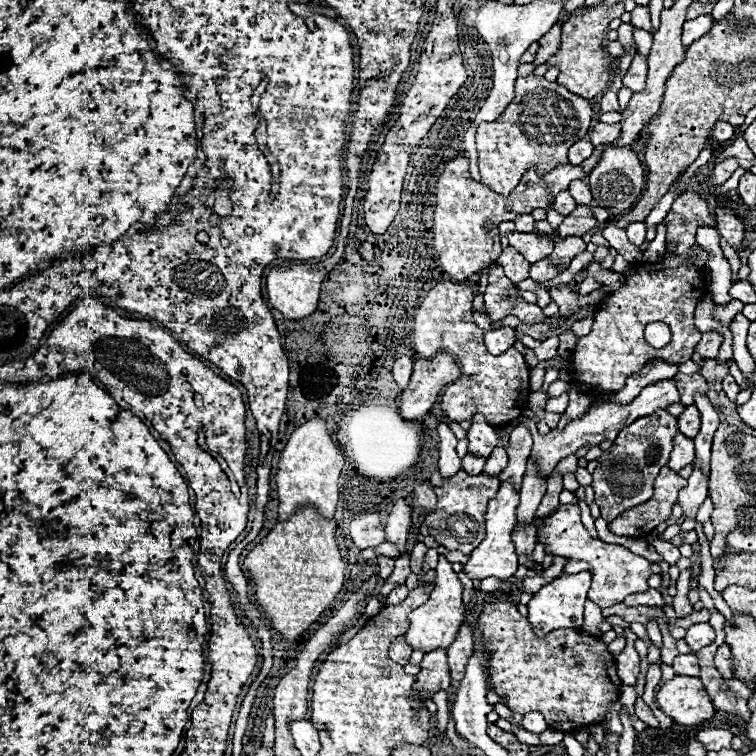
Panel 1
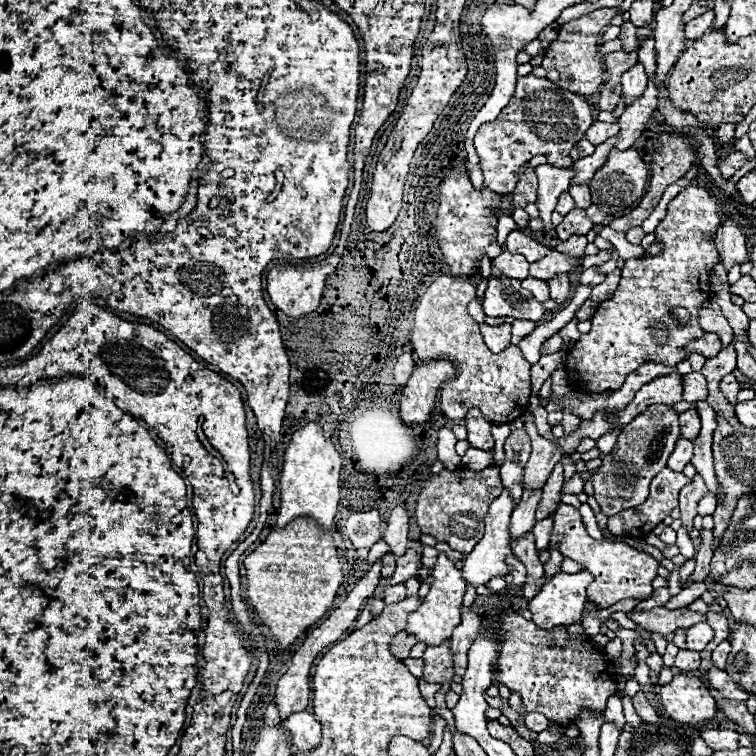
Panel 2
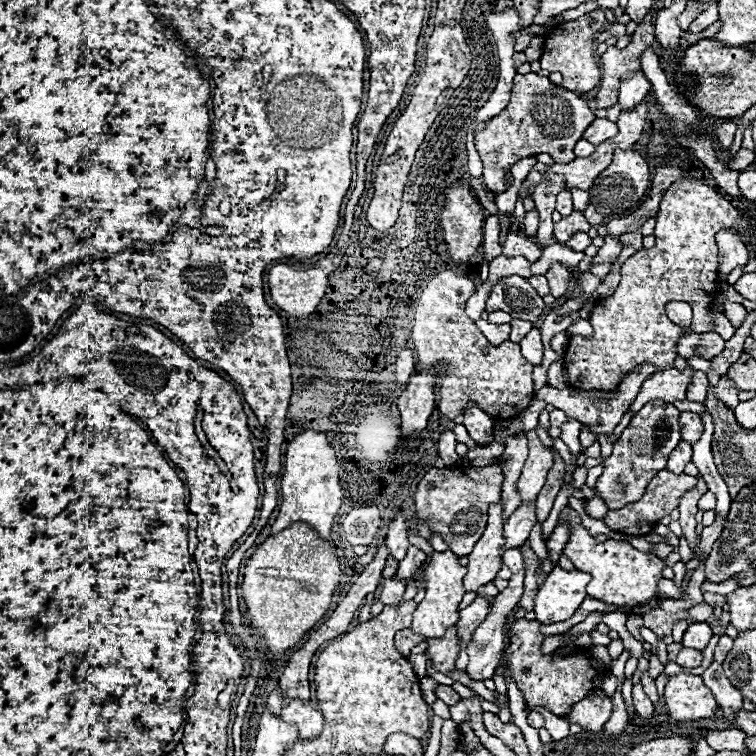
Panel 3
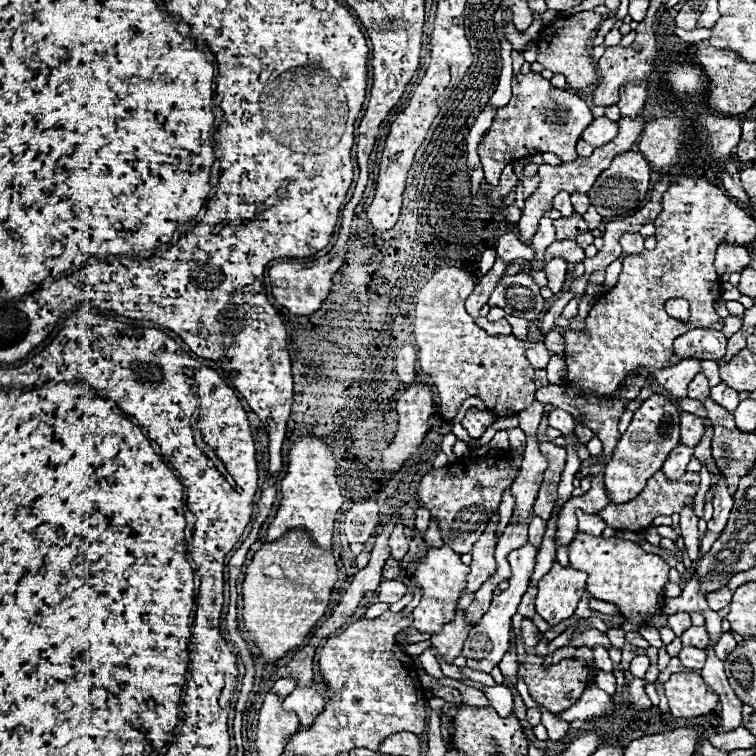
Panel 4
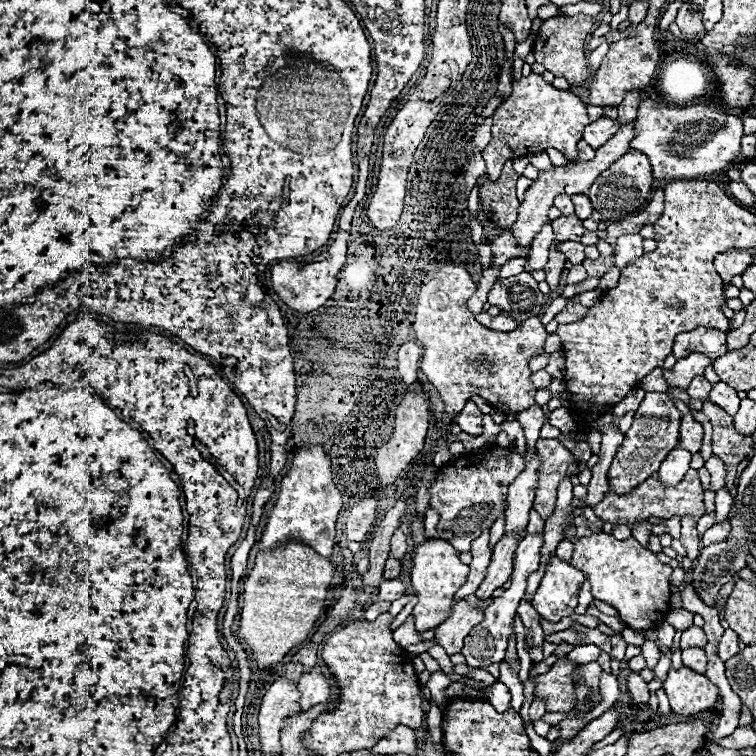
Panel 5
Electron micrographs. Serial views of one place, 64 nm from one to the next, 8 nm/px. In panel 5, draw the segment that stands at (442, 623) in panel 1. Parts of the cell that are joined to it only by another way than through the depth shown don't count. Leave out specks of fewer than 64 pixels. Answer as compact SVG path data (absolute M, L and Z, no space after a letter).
M426 540L416 548L414 554L414 568L410 572L412 586L416 594L420 596L418 604L414 606L414 624L416 630L436 630L448 616L450 616L450 606L454 604L454 594L458 592L458 586L464 586L466 574L470 568L460 562L458 552L452 548L450 542L446 540Z

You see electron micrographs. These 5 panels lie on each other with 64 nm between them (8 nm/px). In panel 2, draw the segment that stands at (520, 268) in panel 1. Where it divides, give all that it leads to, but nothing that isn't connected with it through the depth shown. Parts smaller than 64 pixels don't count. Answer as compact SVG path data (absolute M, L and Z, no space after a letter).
M504 250L498 258L492 260L492 274L504 274L510 278L524 280L528 278L528 266L530 262L526 262L522 254L510 254L508 250Z

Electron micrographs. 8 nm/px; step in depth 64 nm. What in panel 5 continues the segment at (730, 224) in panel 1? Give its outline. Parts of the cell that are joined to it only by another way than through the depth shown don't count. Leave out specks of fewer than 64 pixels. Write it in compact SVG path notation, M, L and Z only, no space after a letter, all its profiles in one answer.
M724 250L714 258L716 272L726 284L730 284L732 276L742 274L750 264L752 264L752 256L746 250Z

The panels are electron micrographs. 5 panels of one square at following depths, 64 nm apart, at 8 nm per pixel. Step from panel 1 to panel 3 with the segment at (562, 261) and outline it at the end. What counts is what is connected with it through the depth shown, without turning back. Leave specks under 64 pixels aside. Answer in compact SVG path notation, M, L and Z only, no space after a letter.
M578 232L578 234L574 234L574 236L566 242L566 246L568 246L570 250L574 250L574 252L584 252L584 248L590 246L590 244L592 244L592 240L590 240L590 236L588 236L586 232Z

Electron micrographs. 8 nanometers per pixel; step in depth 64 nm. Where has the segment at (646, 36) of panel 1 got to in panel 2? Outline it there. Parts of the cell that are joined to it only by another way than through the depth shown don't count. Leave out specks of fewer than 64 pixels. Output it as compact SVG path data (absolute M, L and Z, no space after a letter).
M647 37L640 50L638 50L638 60L644 64L646 68L646 74L652 78L654 76L654 39Z

